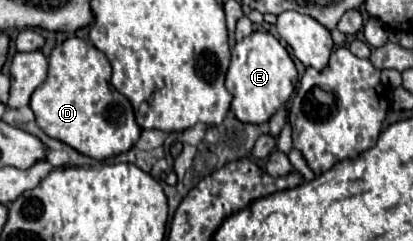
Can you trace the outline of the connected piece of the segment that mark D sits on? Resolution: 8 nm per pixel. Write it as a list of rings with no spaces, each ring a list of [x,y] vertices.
[[[67,38],[63,44],[55,46],[53,52],[49,54],[49,72],[47,72],[47,80],[43,86],[39,86],[29,102],[33,114],[35,114],[35,122],[37,126],[51,138],[61,140],[65,144],[69,144],[71,148],[75,148],[77,152],[97,158],[97,160],[105,160],[111,156],[117,156],[121,152],[127,152],[141,134],[141,128],[135,122],[135,114],[131,108],[131,102],[119,94],[113,84],[111,84],[111,64],[105,58],[103,52],[99,52],[93,44],[85,42],[83,38]]]

